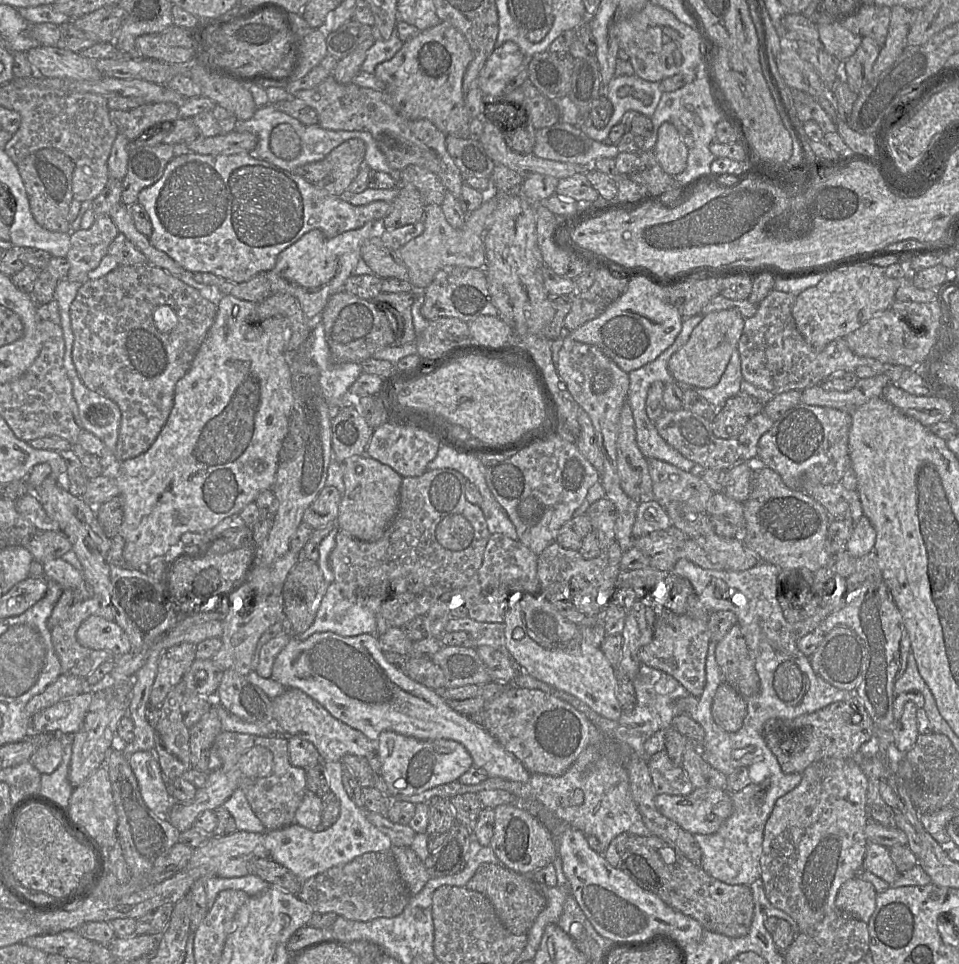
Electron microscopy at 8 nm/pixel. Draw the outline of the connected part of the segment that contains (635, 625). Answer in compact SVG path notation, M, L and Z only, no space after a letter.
M632 587L616 589L614 603L619 604L625 610L625 625L621 634L623 644L617 672L633 681L639 674L641 666L639 652L652 641L656 615L651 607L642 602L642 598L651 589Z

